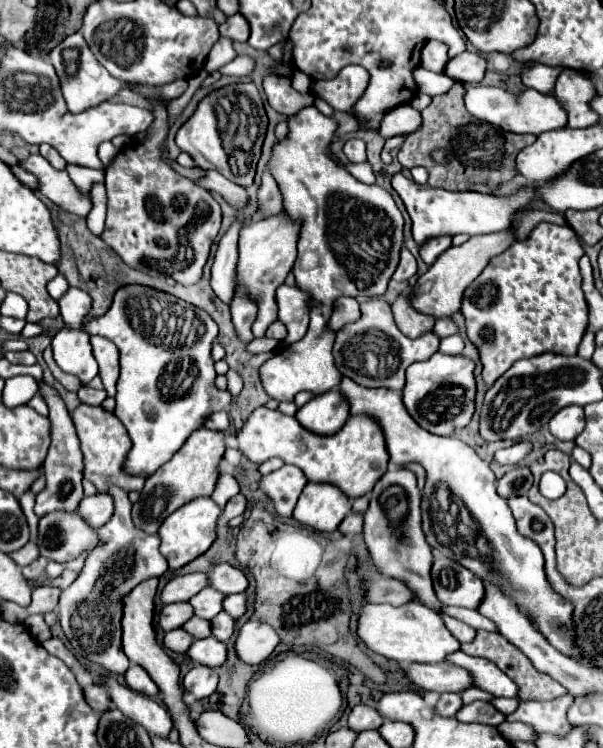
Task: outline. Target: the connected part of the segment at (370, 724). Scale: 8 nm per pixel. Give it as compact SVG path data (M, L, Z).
M354 706L352 712L348 714L348 728L354 732L364 732L364 730L378 730L382 726L384 718L380 718L380 714L376 712L376 708L370 706Z

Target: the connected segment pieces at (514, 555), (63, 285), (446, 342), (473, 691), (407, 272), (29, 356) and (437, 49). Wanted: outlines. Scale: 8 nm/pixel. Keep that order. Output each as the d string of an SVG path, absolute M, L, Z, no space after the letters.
M342 376L340 380L340 392L350 404L350 414L366 414L378 422L378 426L384 432L386 448L390 454L390 462L394 464L408 464L408 462L418 462L426 468L426 486L422 494L422 528L426 534L426 540L430 546L436 546L444 556L452 556L454 562L462 564L464 568L472 570L476 576L490 580L492 584L498 584L522 612L528 612L534 620L532 624L556 646L566 656L576 656L576 650L572 648L572 604L566 602L564 598L558 598L556 592L548 586L544 578L544 556L540 554L540 548L536 542L520 536L516 532L516 522L512 518L512 512L508 508L508 502L496 494L496 476L490 470L488 462L484 462L468 444L464 444L458 438L450 436L436 436L428 434L424 428L420 428L412 416L406 412L402 398L394 390L384 390L384 388L362 388L360 384L348 380Z
M58 274L52 282L47 284L47 291L54 300L60 300L66 290L68 290L68 282L66 282L66 278L62 274Z
M452 335L440 340L438 351L444 354L457 355L464 348L463 339L458 335Z
M474 686L462 690L460 696L462 696L462 702L464 702L464 704L470 704L470 702L474 702L474 700L492 700L492 694L484 692L484 690L480 690L480 688L474 688Z
M404 246L402 250L400 250L400 262L398 262L398 268L396 268L396 272L394 272L394 280L398 280L398 282L402 282L402 280L408 280L408 278L412 278L416 274L416 258L410 254L410 250Z
M6 352L4 354L10 362L14 362L14 364L24 364L24 366L30 366L30 364L36 364L36 358L34 358L34 354L32 352Z
M438 40L426 42L426 46L422 48L422 62L420 64L432 72L442 72L446 62L448 62L448 46Z

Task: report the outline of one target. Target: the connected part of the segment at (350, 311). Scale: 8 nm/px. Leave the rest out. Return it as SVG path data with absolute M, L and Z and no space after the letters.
M342 296L340 302L334 302L334 314L330 318L330 326L334 330L340 330L348 322L356 322L360 318L360 304L356 298Z

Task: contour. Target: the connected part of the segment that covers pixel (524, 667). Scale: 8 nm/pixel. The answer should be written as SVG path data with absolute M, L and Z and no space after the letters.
M476 630L476 638L468 644L462 644L462 652L470 654L470 656L482 656L482 658L488 658L490 662L494 662L502 672L508 674L508 678L516 686L520 686L518 688L520 700L554 700L554 698L566 694L566 690L564 690L564 686L560 686L560 682L556 682L548 674L536 670L532 666L532 662L512 642L508 642L502 634L488 632L488 630Z

